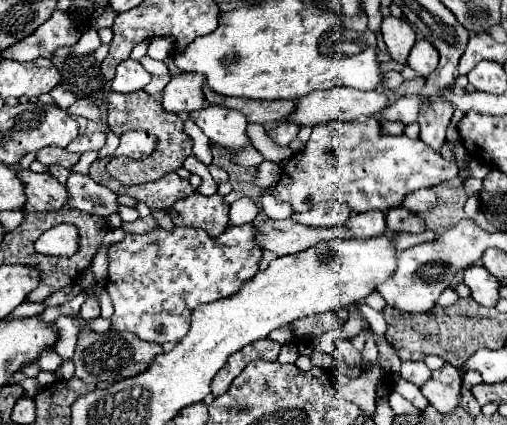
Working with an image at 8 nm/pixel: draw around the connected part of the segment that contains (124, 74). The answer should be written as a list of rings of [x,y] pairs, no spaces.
[[[129,58],[117,66],[111,88],[115,92],[137,92],[145,88],[149,82],[151,82],[151,74],[145,72],[137,60]]]

